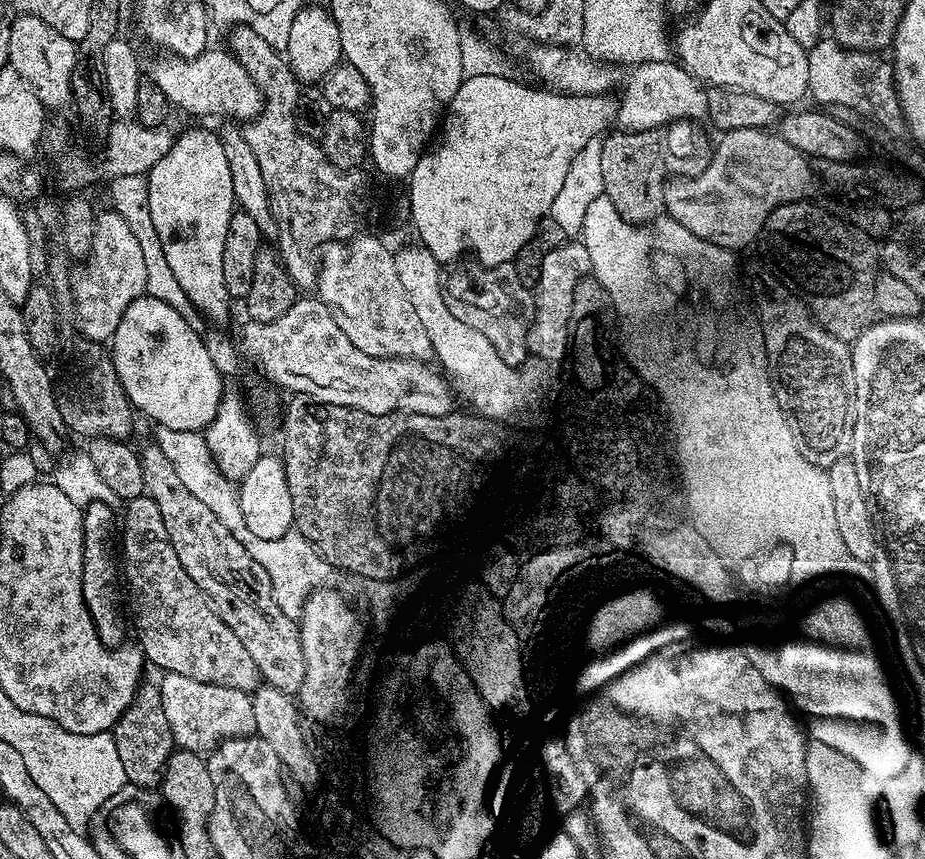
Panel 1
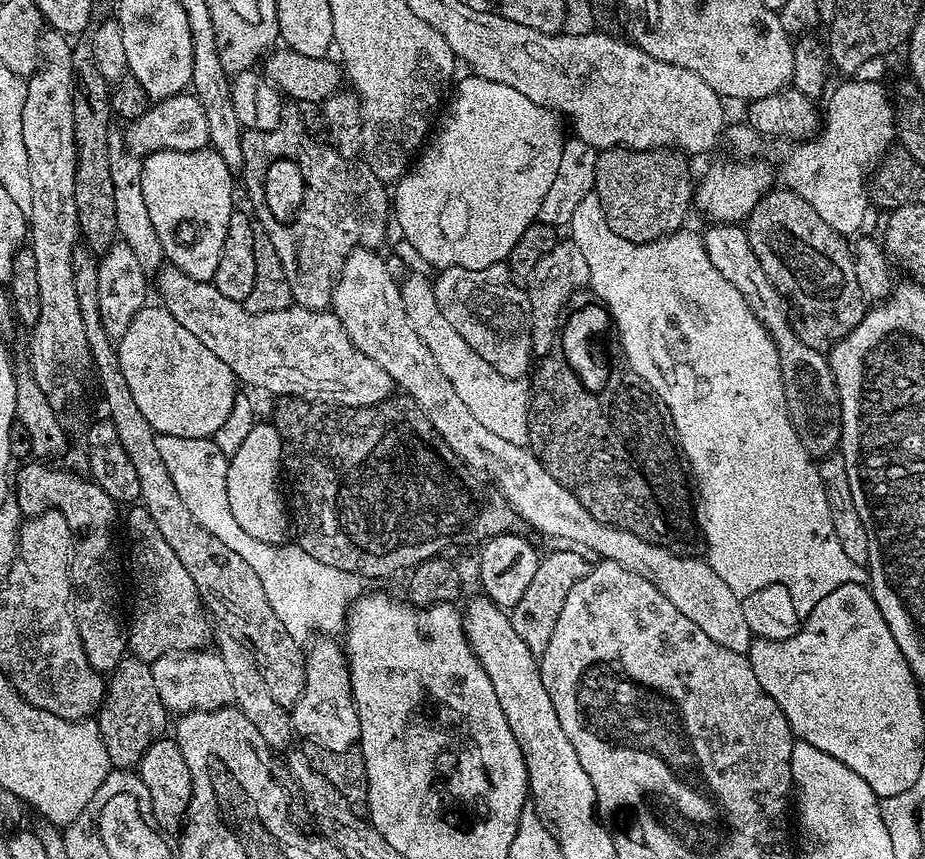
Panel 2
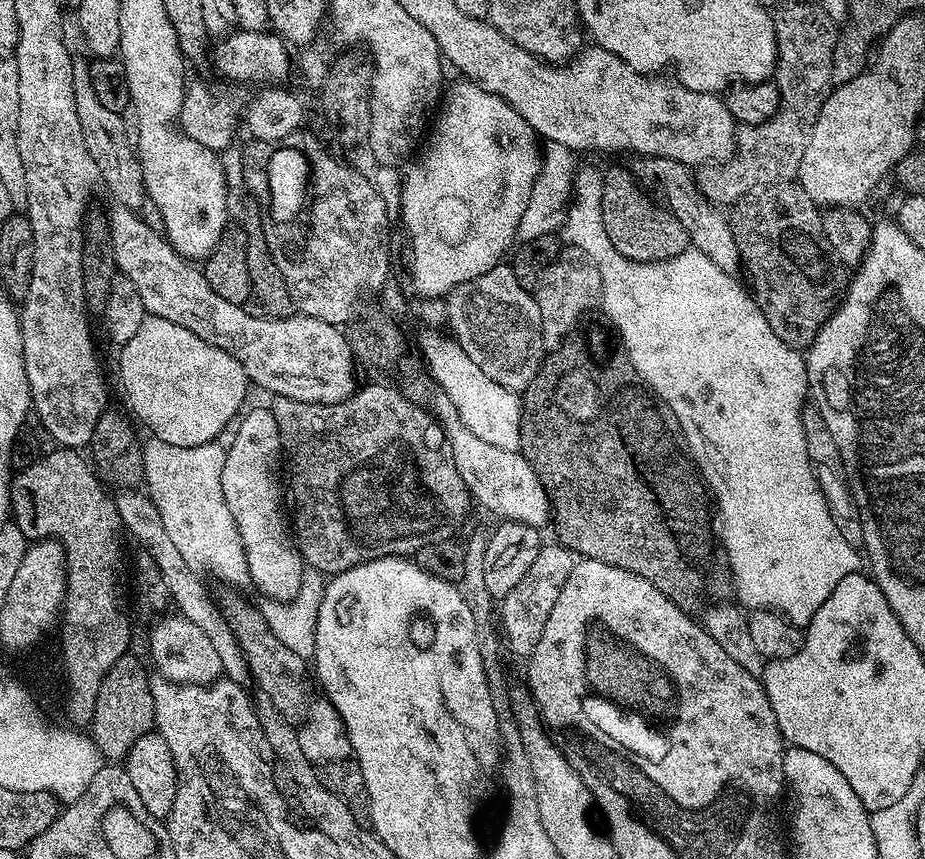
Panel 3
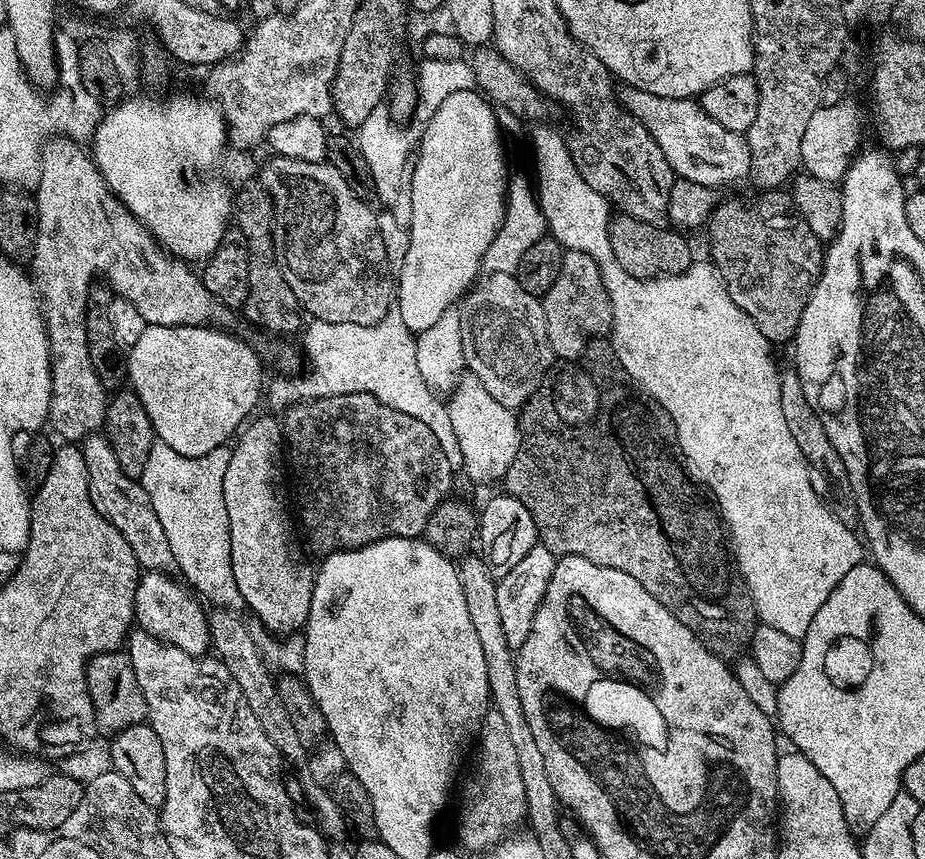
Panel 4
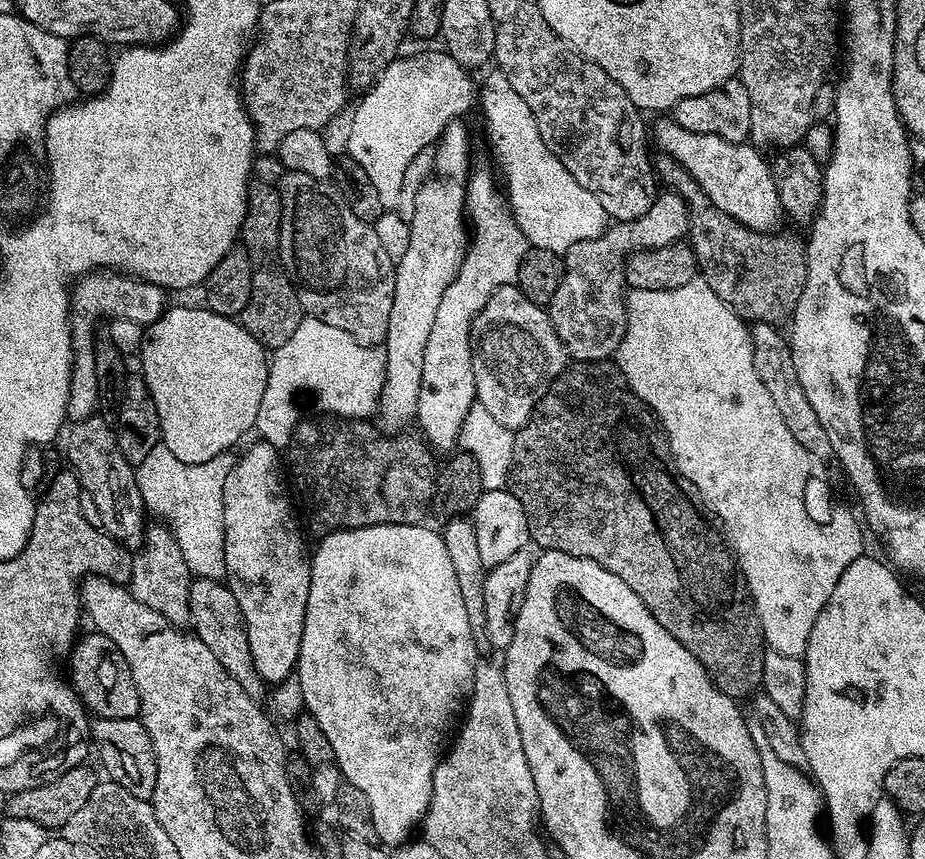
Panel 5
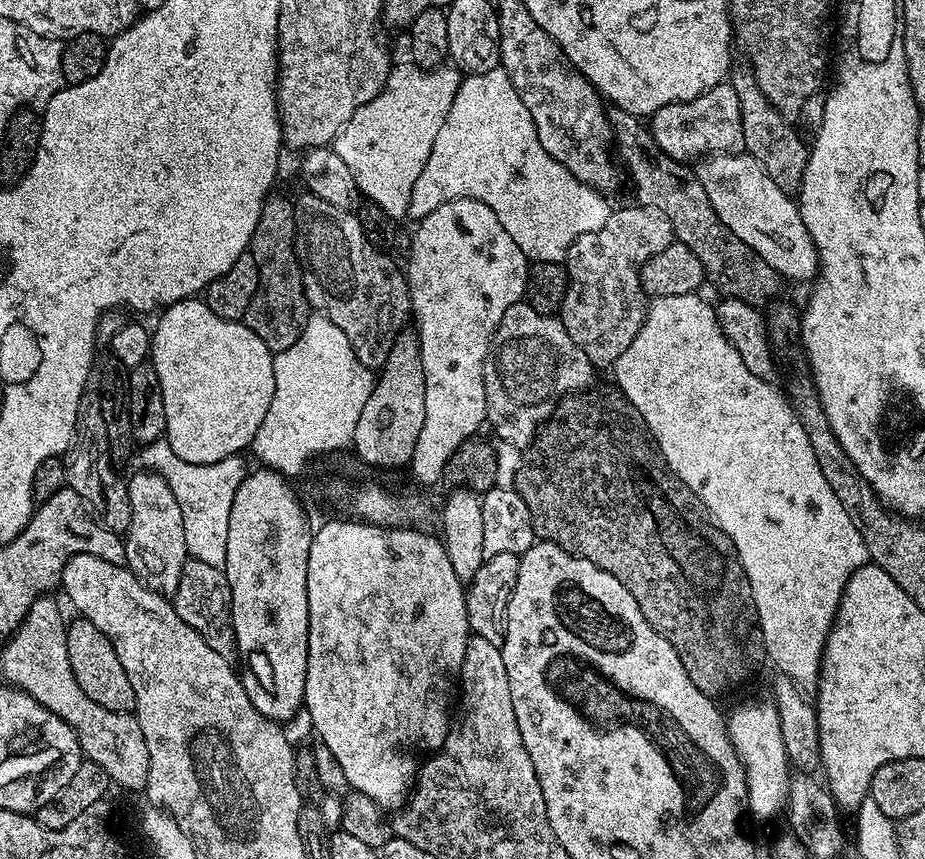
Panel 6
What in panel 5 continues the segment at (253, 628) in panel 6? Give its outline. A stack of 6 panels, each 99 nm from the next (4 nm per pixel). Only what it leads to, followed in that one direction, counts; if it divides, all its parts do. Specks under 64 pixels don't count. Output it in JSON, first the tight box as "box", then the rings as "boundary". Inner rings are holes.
{"box":[224,442,312,686],"boundary":[[[255,442],[244,453],[239,453],[236,465],[230,470],[230,475],[226,477],[224,487],[224,557],[226,558],[226,570],[224,575],[228,589],[238,598],[238,606],[242,610],[244,619],[244,629],[250,642],[250,656],[254,658],[254,668],[264,679],[265,685],[279,686],[289,679],[296,671],[296,659],[302,646],[302,626],[306,618],[306,598],[310,598],[310,570],[312,561],[310,559],[310,548],[304,545],[304,536],[300,533],[300,524],[296,521],[296,512],[292,509],[292,500],[288,497],[288,488],[284,485],[284,476],[280,473],[282,468],[282,456],[277,448],[263,442]]]}

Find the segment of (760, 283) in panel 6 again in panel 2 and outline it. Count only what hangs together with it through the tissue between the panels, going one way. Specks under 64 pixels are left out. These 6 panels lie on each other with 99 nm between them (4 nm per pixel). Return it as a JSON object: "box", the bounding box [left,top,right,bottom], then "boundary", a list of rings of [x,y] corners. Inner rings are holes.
{"box":[746,186,866,353],"boundary":[[[783,186],[773,187],[754,206],[746,231],[762,270],[787,300],[792,328],[806,346],[827,353],[862,322],[866,297],[855,273],[853,245],[822,222],[806,198]]]}

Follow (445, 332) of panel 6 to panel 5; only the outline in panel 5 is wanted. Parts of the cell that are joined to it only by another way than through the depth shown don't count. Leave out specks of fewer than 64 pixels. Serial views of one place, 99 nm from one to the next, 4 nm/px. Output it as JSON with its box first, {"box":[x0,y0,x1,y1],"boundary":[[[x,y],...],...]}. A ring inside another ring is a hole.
{"box":[416,168,524,449],"boundary":[[[480,168],[471,173],[470,179],[466,185],[466,216],[470,221],[470,239],[468,242],[468,252],[464,256],[462,266],[458,270],[458,274],[454,278],[454,282],[450,282],[450,286],[446,286],[446,294],[442,294],[442,302],[438,302],[438,315],[434,318],[434,326],[430,329],[430,339],[426,342],[426,358],[422,362],[422,386],[418,394],[418,406],[416,407],[416,420],[420,424],[419,431],[422,433],[423,439],[427,441],[433,449],[457,447],[462,424],[466,420],[467,414],[470,413],[472,405],[477,403],[476,398],[476,379],[474,378],[474,366],[472,365],[472,323],[476,315],[480,313],[482,308],[486,306],[486,302],[490,302],[490,298],[502,286],[507,284],[516,284],[520,267],[523,264],[524,256],[500,256],[500,204],[506,199],[505,193],[502,191],[501,185],[492,177],[492,172],[488,168]]]}

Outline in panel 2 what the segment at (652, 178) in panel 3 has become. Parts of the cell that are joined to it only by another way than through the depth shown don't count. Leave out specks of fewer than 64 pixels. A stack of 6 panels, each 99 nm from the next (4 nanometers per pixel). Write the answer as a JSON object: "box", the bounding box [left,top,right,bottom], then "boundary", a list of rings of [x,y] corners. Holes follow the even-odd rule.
{"box":[702,222,840,458],"boundary":[[[712,222],[707,226],[709,228],[703,230],[702,239],[710,262],[714,262],[714,270],[718,270],[722,274],[722,278],[726,278],[726,282],[730,282],[730,286],[734,286],[740,291],[742,298],[758,318],[758,322],[764,324],[764,329],[768,331],[770,338],[776,343],[776,349],[780,355],[780,373],[788,402],[788,413],[798,438],[804,443],[804,448],[809,456],[813,458],[822,458],[835,453],[840,447],[840,395],[836,389],[836,379],[832,368],[828,365],[827,355],[806,346],[806,342],[802,342],[798,338],[798,334],[792,328],[788,302],[784,299],[783,294],[772,285],[766,270],[762,270],[762,262],[758,262],[758,258],[750,246],[747,231],[740,224]]]}

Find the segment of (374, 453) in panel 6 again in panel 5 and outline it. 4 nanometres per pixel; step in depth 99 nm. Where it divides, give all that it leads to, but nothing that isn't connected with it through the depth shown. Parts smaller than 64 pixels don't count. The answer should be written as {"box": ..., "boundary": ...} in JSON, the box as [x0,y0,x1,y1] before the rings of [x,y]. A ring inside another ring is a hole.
{"box":[378,123,472,434],"boundary":[[[462,123],[448,124],[435,145],[436,177],[415,189],[410,246],[402,260],[395,263],[394,306],[390,306],[390,326],[382,345],[386,374],[378,409],[379,427],[388,434],[399,433],[416,420],[422,362],[426,358],[430,329],[438,315],[438,302],[442,302],[446,286],[454,282],[468,252],[470,228],[466,223],[466,185],[470,179],[468,155],[472,152],[472,144],[468,141],[468,128]]]}

